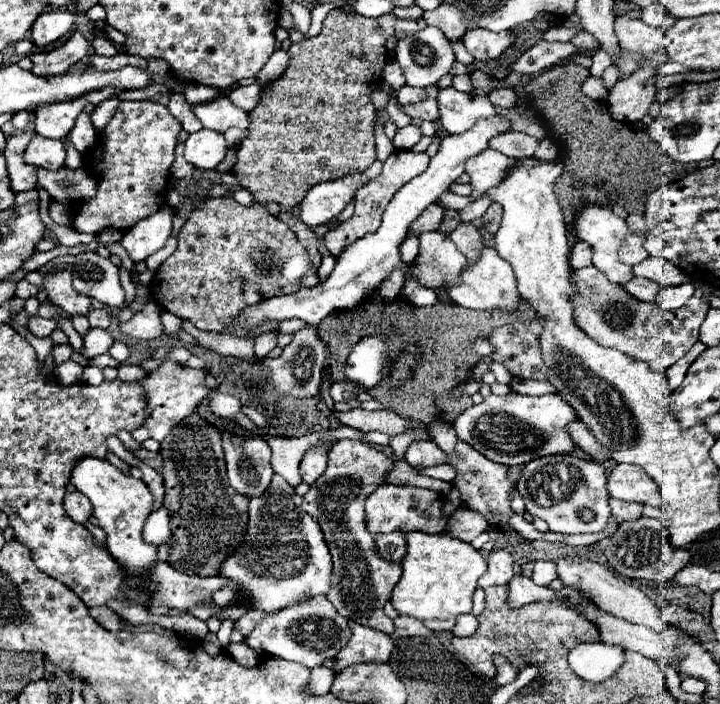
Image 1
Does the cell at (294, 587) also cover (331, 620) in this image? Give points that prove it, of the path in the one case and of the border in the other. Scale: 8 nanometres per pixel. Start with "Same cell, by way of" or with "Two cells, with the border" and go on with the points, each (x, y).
Two cells, with the border (268, 613), (275, 613), (276, 611), (284, 610), (289, 606), (297, 605), (305, 597), (317, 597), (320, 595), (327, 595)

